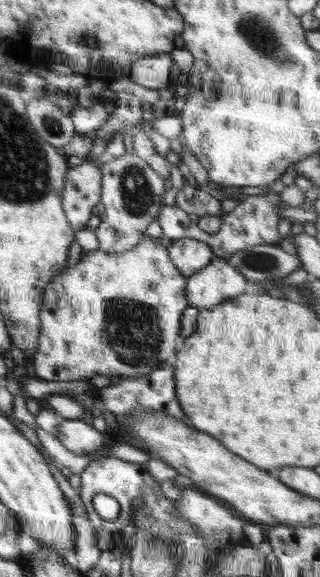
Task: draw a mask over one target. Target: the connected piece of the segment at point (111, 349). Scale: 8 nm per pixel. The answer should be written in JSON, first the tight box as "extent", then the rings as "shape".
{"extent":[33,234,188,381],"shape":[[[147,234],[144,239],[134,249],[125,251],[124,253],[108,253],[98,250],[91,252],[83,252],[80,262],[64,267],[63,271],[56,275],[50,284],[44,287],[44,296],[42,296],[42,308],[40,308],[40,338],[38,338],[38,348],[33,355],[34,373],[42,380],[48,381],[74,381],[86,380],[93,375],[107,375],[113,377],[138,377],[150,373],[152,370],[160,366],[171,363],[179,350],[180,331],[182,321],[182,313],[188,308],[186,301],[185,287],[186,277],[182,277],[178,273],[178,268],[174,267],[174,263],[170,259],[167,248],[161,244],[160,239],[155,240]]]}

